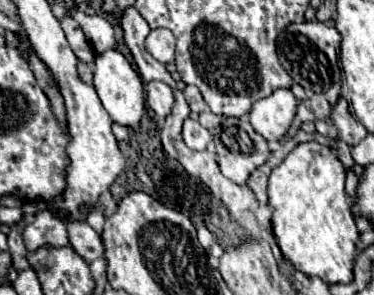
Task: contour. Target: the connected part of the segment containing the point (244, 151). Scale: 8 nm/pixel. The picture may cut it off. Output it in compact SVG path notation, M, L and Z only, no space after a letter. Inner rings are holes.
M246 117L224 119L216 129L214 143L222 175L238 185L244 185L250 173L270 155L266 139L252 129Z

